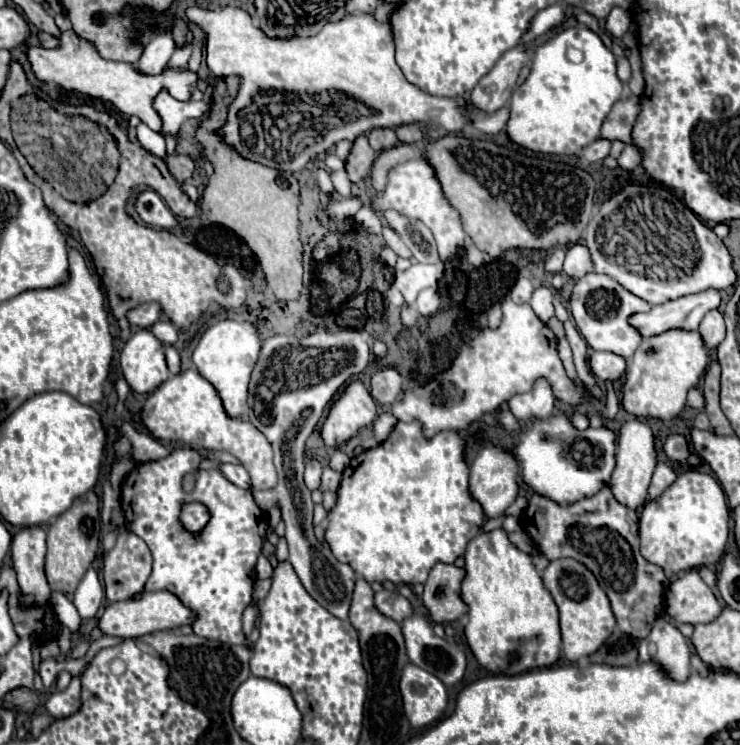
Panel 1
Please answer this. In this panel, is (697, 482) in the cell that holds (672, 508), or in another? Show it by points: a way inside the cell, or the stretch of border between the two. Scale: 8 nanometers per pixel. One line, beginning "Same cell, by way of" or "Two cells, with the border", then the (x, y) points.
Same cell, by way of (688, 494), (685, 477), (694, 477)

